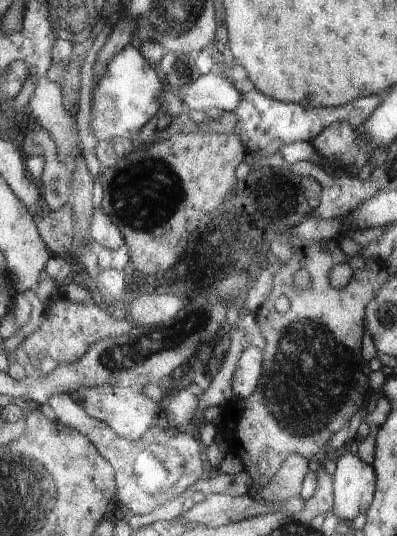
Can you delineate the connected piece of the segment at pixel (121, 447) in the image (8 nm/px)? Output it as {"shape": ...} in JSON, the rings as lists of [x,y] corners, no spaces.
{"shape":[[[51,394],[46,404],[53,409],[57,421],[79,431],[111,465],[117,487],[114,502],[122,504],[131,514],[148,514],[152,509],[185,493],[187,487],[202,477],[203,461],[199,456],[199,440],[181,428],[168,426],[161,412],[139,439],[131,441],[115,437],[111,429],[107,429],[107,424],[89,417],[83,406],[67,394]]]}

